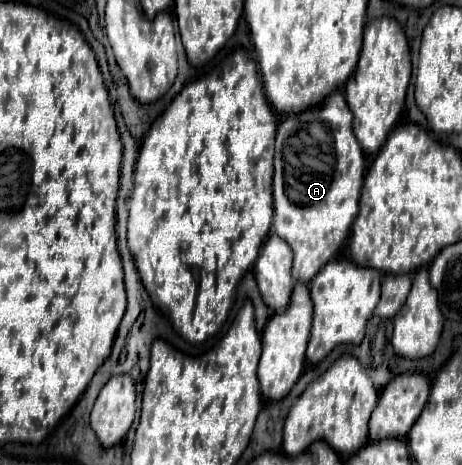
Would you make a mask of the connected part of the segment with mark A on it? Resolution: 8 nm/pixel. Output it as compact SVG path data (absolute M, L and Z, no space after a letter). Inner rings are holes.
M341 92L331 94L319 110L295 114L279 124L275 140L275 180L273 180L273 230L293 250L293 278L309 284L311 278L339 252L351 232L351 222L359 210L359 194L363 186L365 154L351 130L353 114Z

